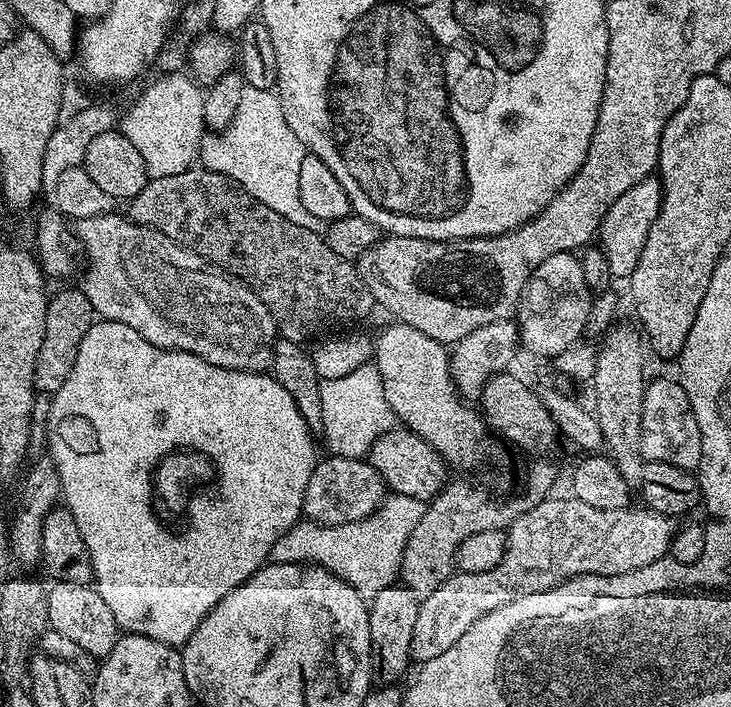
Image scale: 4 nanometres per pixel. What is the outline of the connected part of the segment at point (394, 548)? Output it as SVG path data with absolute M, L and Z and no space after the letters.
M388 494L371 516L358 522L322 528L312 520L301 519L290 526L290 530L286 530L278 542L274 542L271 563L311 562L355 586L380 586L395 581L398 576L398 548L403 547L406 538L410 538L410 530L418 526L418 518L422 518L425 507L425 501L418 498L410 498L406 494Z

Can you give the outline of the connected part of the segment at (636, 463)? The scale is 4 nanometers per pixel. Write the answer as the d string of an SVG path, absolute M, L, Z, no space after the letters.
M617 323L608 329L602 338L596 354L596 369L590 381L592 387L592 396L596 399L594 411L596 413L596 421L602 430L602 438L604 439L603 451L616 469L622 474L622 478L626 478L629 486L639 485L642 478L642 470L646 463L642 454L642 402L644 401L644 389L646 387L646 379L644 380L644 352L646 356L646 340L643 335L635 327L631 328L628 324Z

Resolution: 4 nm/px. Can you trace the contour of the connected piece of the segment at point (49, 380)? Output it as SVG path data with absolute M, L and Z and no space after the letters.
M83 287L64 288L61 292L53 291L48 297L46 310L46 334L42 334L42 350L38 350L38 362L34 362L33 389L37 393L54 394L62 390L62 382L70 378L70 370L74 370L74 358L78 358L78 346L82 346L82 338L86 338L86 330L94 322L94 313L90 306L90 298L86 298Z

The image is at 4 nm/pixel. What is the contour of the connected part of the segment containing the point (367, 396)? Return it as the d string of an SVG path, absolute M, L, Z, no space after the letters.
M367 364L342 378L321 381L319 394L322 401L323 439L331 456L361 459L382 434L397 427L393 408L386 402L381 376L375 365Z

